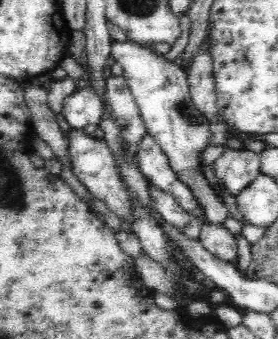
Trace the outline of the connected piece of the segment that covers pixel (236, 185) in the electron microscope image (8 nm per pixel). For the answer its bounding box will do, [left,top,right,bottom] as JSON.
[214,149,262,198]

